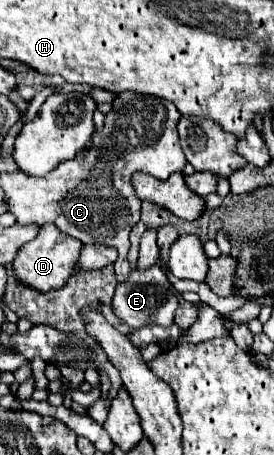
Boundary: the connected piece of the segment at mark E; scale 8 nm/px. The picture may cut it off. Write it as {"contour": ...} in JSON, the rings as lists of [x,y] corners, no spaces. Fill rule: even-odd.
{"contour":[[[152,265],[150,269],[134,269],[126,277],[126,281],[116,285],[116,291],[112,297],[112,309],[118,321],[126,323],[130,331],[146,325],[172,325],[174,313],[178,309],[176,289],[156,265]]]}

